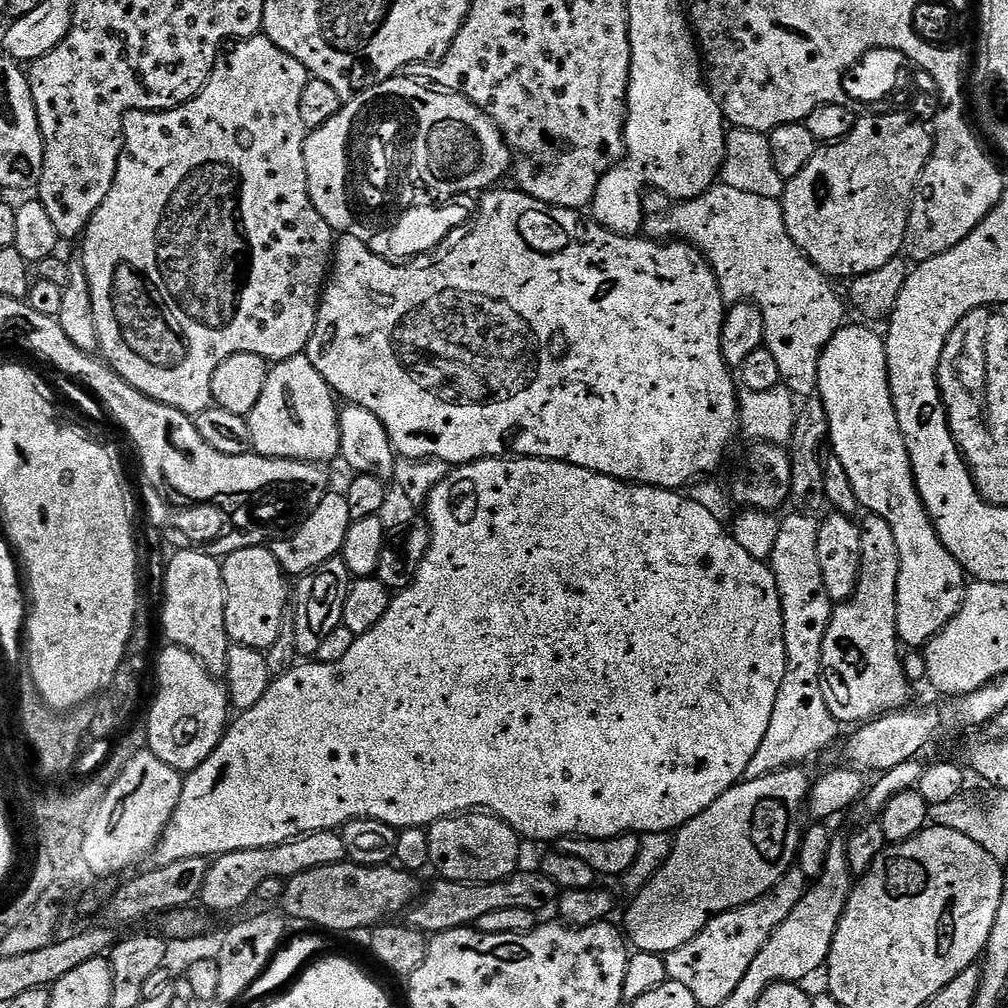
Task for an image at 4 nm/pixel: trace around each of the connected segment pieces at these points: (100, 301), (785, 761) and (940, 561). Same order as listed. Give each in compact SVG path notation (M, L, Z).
M263 34L241 39L231 47L217 59L206 86L190 102L167 108L164 112L133 110L126 114L124 153L120 156L110 194L106 194L106 202L102 202L102 206L98 206L92 215L92 221L82 237L82 263L90 282L94 322L98 322L99 349L103 359L142 394L193 418L202 410L213 407L214 370L218 370L226 358L249 352L258 354L263 360L279 362L299 356L307 349L314 334L320 298L334 259L332 227L324 221L322 214L318 214L318 210L314 210L306 178L304 147L310 130L302 122L302 90L306 90L310 73L302 62L298 62L298 58L290 58L286 50L274 46L274 42Z
M791 511L790 515L780 520L778 538L770 557L770 567L778 586L783 610L784 641L786 642L786 678L778 690L778 699L774 701L774 714L770 714L770 727L762 746L758 746L750 766L746 766L745 777L764 776L768 772L780 772L784 768L803 765L803 760L811 758L815 752L824 752L836 740L842 731L840 721L830 714L824 697L822 666L822 642L826 638L826 626L830 626L834 601L826 594L826 582L822 579L822 570L818 563L818 530L819 519L815 515Z
M852 322L845 323L844 327L838 329L834 334L834 338L830 338L830 342L824 347L824 353L820 355L820 361L818 362L818 386L816 387L816 392L818 393L818 400L824 404L825 412L828 415L827 439L830 441L831 455L836 456L838 462L842 462L842 467L846 469L846 475L850 478L850 486L854 486L854 494L858 498L861 509L867 510L871 515L877 516L878 518L886 518L890 530L894 530L894 542L898 542L898 554L900 555L898 602L896 603L896 635L901 645L916 650L937 636L937 634L948 625L950 618L954 618L954 614L958 614L958 610L964 601L966 573L964 567L954 558L954 554L950 554L950 550L946 550L946 546L942 544L942 538L938 538L938 534L932 525L932 519L929 518L928 512L924 508L920 491L916 488L916 476L912 472L910 454L906 450L906 442L904 441L902 430L898 426L898 414L892 405L892 391L890 390L890 382L888 381L888 355L886 354L885 337L881 335L881 333L879 336L879 334L872 329L875 327L869 326L864 322L859 323L860 324L852 324Z

